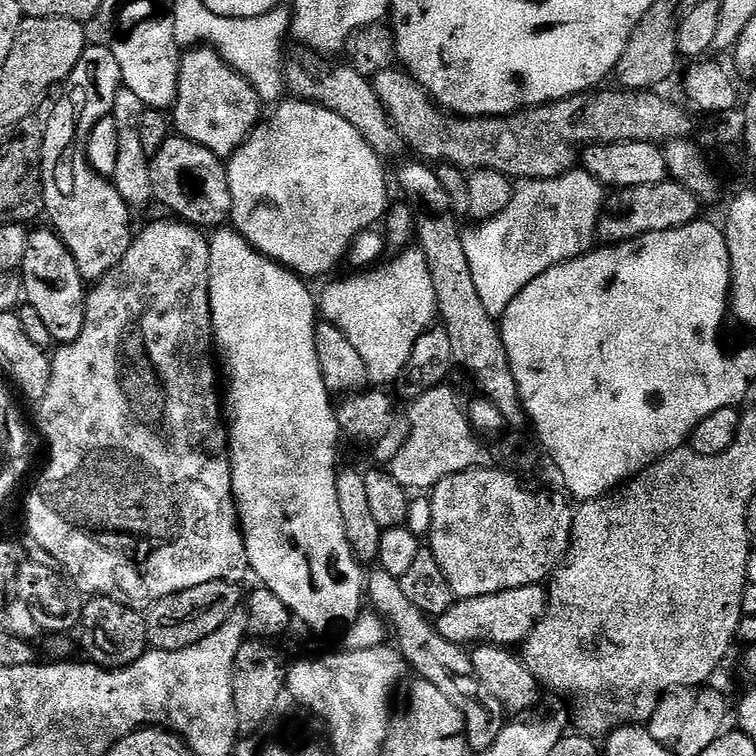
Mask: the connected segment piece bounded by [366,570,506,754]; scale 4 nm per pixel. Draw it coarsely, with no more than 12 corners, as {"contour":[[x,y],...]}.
{"contour":[[376,570],[366,596],[419,679],[464,715],[467,747],[487,753],[506,716],[471,655],[442,636],[399,579]]}

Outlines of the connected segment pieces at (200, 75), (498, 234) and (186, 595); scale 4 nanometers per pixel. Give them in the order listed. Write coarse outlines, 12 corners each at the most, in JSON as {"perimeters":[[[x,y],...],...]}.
{"perimeters":[[[212,48],[180,57],[175,131],[230,158],[258,90]],[[586,171],[525,180],[463,233],[503,317],[546,270],[593,251],[606,188]],[[239,583],[175,592],[146,616],[151,647],[182,650],[241,607]]]}

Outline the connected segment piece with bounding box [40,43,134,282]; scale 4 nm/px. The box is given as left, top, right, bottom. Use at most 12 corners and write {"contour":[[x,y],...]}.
{"contour":[[85,47],[44,124],[44,212],[88,282],[114,270],[133,213],[88,164],[123,83]]}

